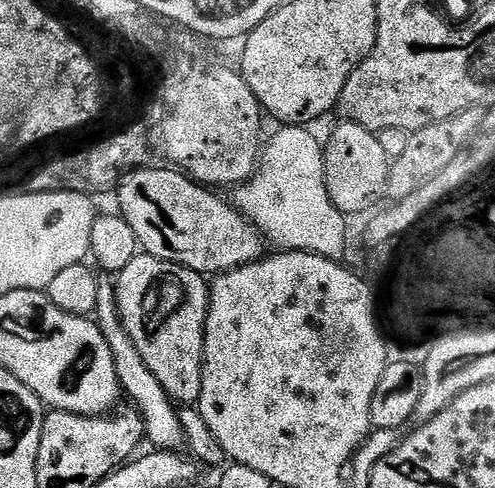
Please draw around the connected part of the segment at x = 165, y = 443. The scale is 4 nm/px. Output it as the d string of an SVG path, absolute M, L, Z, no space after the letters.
M99 281L93 317L97 321L100 332L104 332L104 340L108 340L108 348L112 348L112 364L116 364L116 376L118 383L122 385L122 393L127 399L130 397L129 405L142 415L146 433L145 441L151 442L154 450L181 451L184 443L178 410L175 403L170 401L168 394L164 392L160 382L156 380L156 376L148 372L148 366L144 364L144 360L140 360L140 352L136 352L136 346L132 344L128 332L124 332L124 324L118 315L113 281Z

